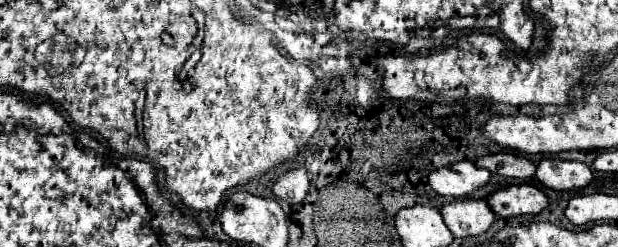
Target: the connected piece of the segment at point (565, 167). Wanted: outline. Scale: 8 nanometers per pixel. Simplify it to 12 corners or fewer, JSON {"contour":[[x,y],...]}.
{"contour":[[542,159],[536,179],[554,191],[582,189],[592,171],[578,161]]}

